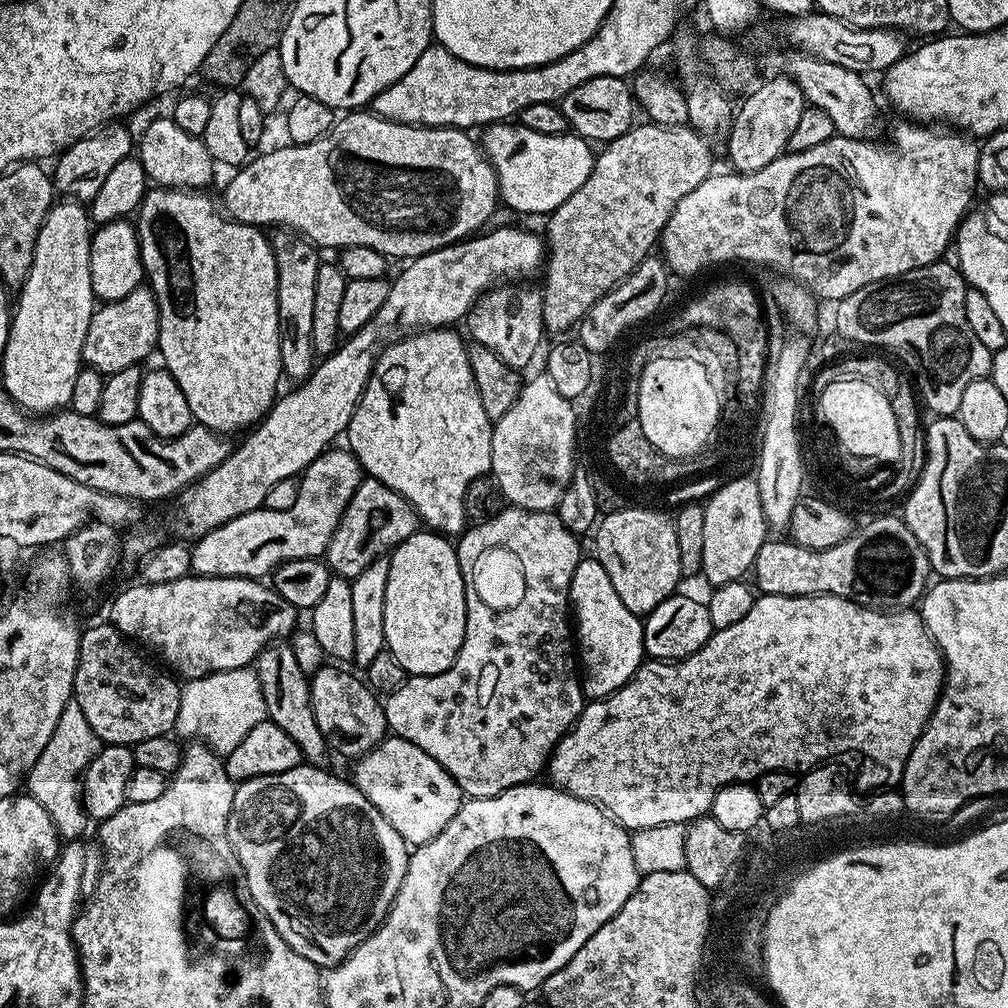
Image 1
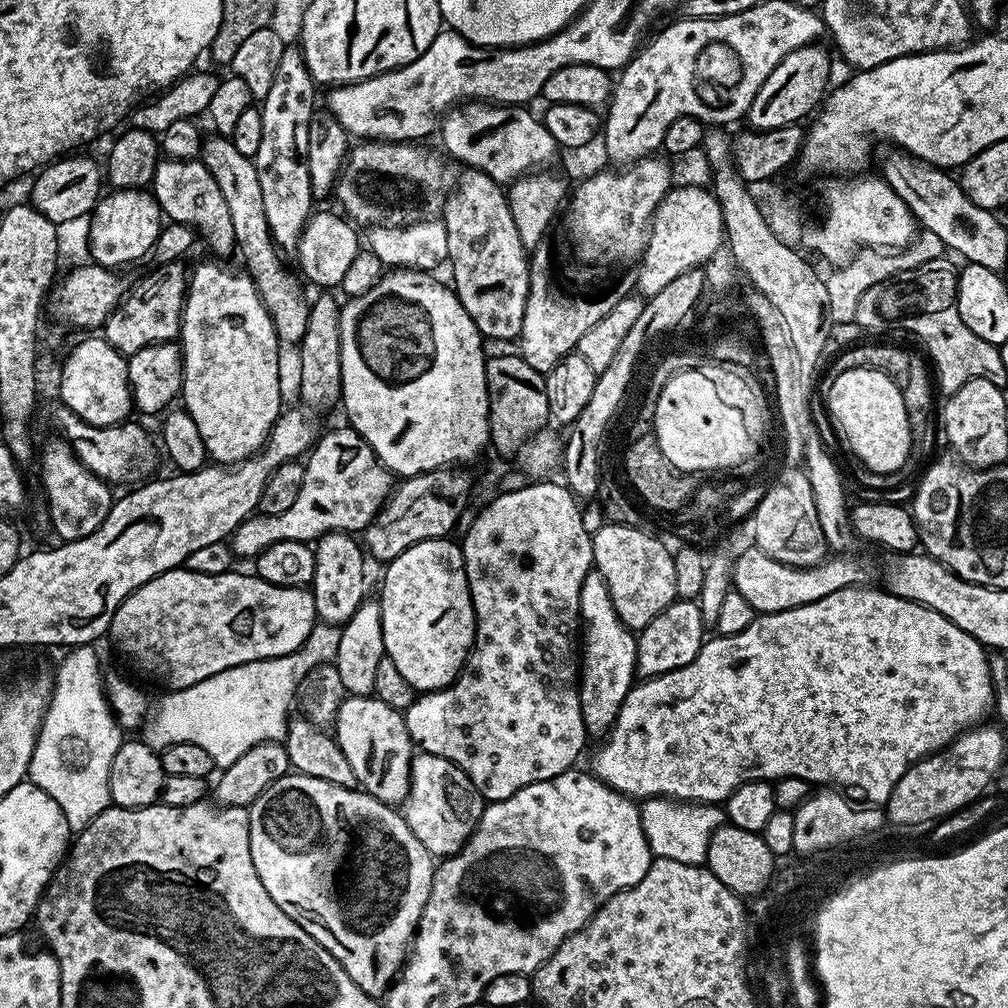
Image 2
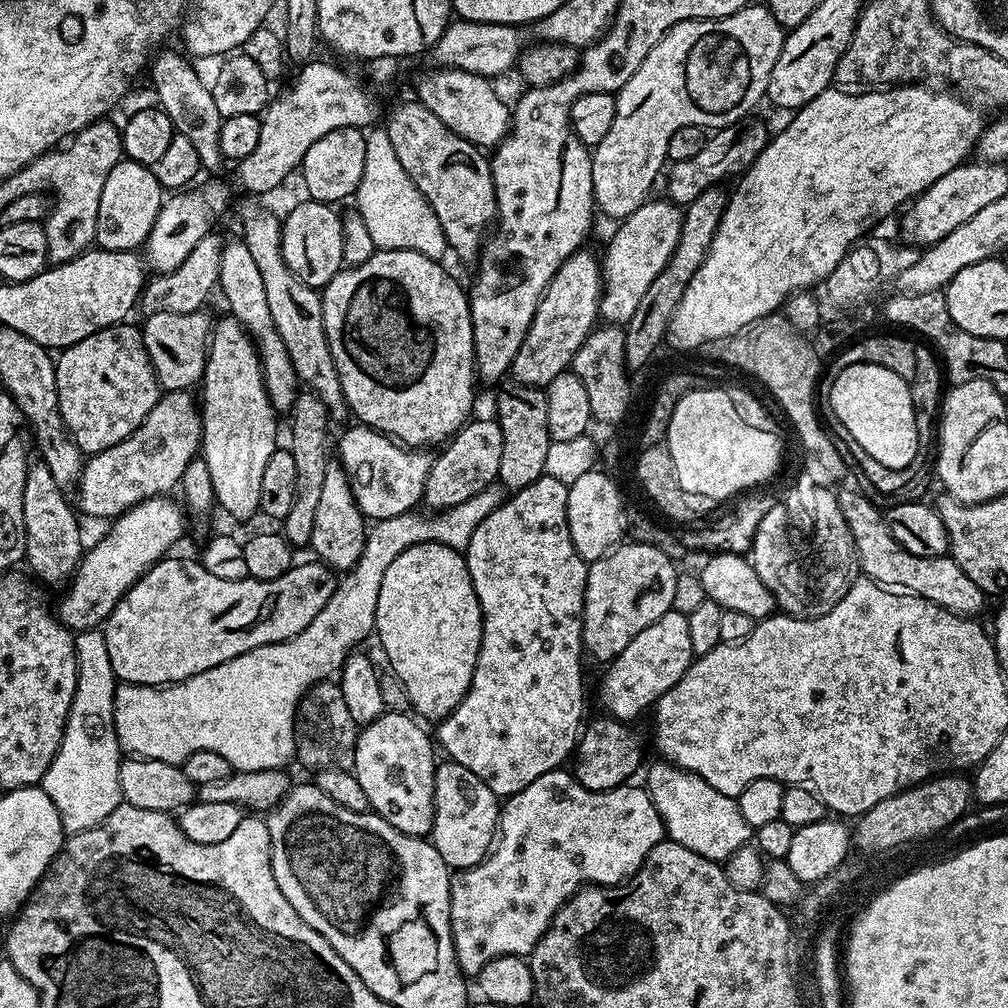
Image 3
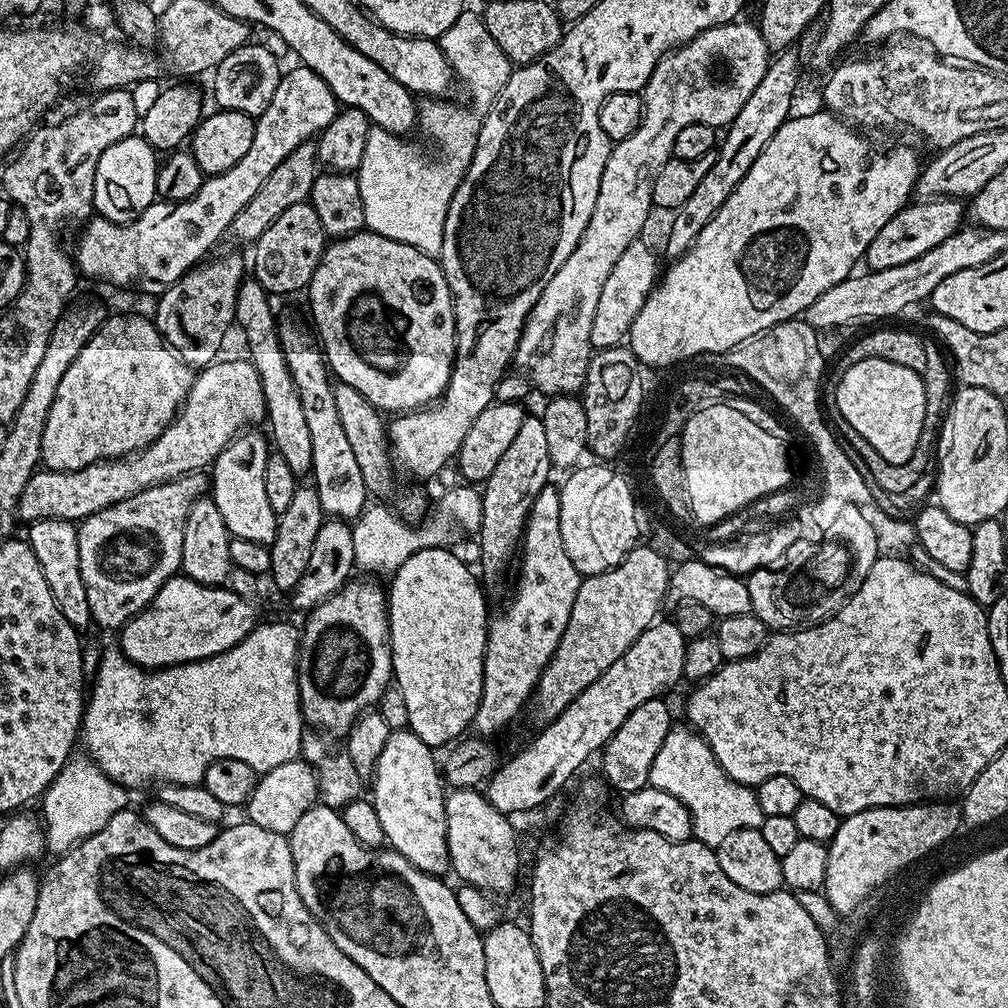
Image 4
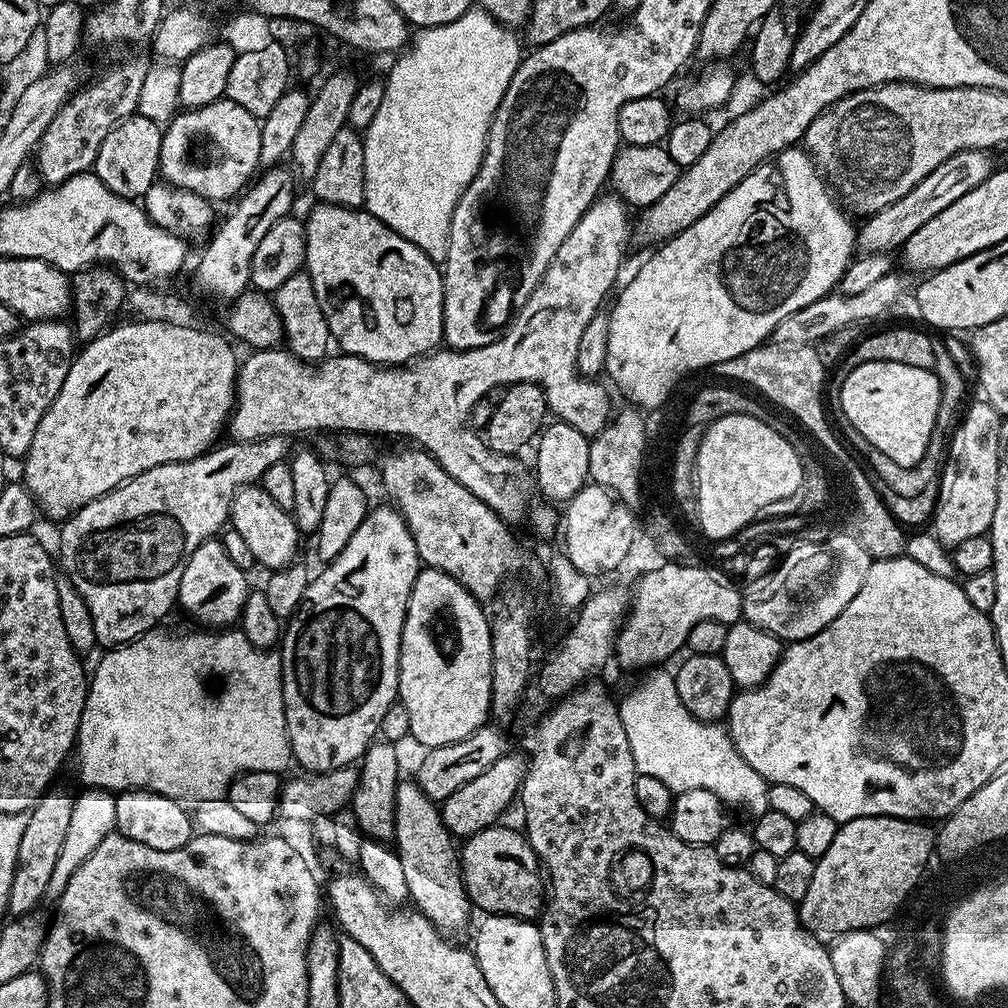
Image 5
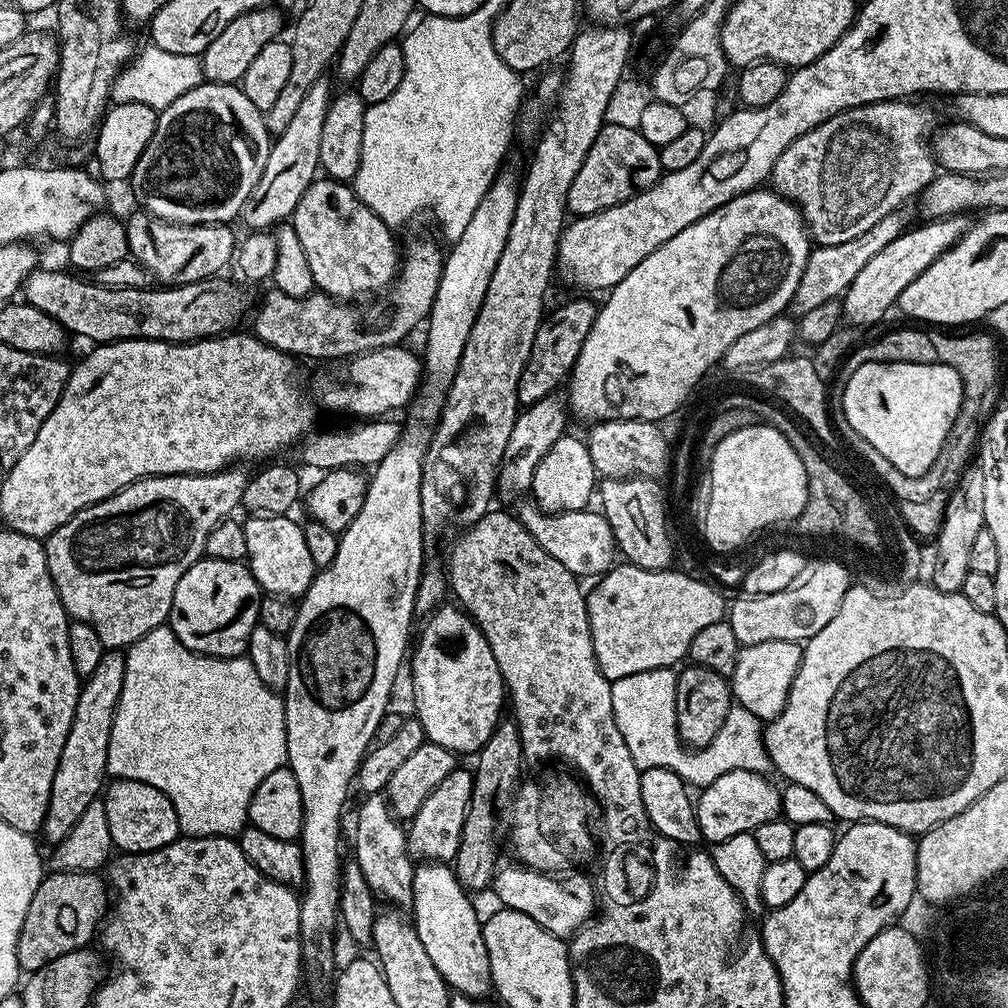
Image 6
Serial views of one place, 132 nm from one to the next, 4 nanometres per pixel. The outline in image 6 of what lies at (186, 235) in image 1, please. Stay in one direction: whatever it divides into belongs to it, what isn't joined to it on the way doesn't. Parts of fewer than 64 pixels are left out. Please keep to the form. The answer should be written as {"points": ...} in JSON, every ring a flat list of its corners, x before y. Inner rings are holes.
{"points":[[252,514,243,521,246,530,246,563,252,572,253,578,259,582,261,589,265,593,282,596,285,598,299,598,304,595,304,591,312,585,312,580,316,576,317,569,314,566,314,558,310,558,310,549,306,546,304,529,298,523,292,521,291,515,282,516,262,516]]}

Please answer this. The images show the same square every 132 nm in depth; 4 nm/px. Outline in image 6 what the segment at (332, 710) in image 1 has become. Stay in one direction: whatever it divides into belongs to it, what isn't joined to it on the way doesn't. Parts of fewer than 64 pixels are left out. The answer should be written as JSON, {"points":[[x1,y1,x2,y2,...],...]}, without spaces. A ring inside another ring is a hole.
{"points":[[424,862,416,868,416,873,412,879,412,906,410,909,410,919,416,926,418,938,422,938,422,946,426,946,426,954,430,954,430,962,434,962,434,966,438,966,438,974,442,974,444,981,448,983,449,989,453,993,461,996,471,996,473,998,487,997,487,992,493,991,492,975,490,974,490,954,486,954,486,942,484,941,484,929,482,927,482,916,476,913,476,908,472,905,473,897,465,892,464,888,458,882,455,871,447,863,444,862]]}

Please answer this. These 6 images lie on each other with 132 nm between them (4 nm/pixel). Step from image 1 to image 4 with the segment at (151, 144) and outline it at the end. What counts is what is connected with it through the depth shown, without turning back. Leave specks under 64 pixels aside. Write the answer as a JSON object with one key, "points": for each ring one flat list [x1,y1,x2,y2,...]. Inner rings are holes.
{"points":[[245,278,240,283,236,299,235,323,244,331,244,340,248,343,247,359,251,360,258,378,262,382,264,410,266,413,267,435,275,455,280,456,294,470,297,478,304,478,312,471,314,453,310,429,302,410,302,398,298,398,298,386,290,378,290,366,286,366,286,354,282,354,278,316,272,313,270,294,255,278]]}

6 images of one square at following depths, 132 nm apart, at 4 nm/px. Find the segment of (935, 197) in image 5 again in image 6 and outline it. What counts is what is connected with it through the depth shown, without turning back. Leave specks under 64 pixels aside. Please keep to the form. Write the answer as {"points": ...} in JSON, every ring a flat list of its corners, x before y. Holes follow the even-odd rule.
{"points":[[908,206,895,208,893,212,886,214,886,218,882,218,882,222,874,222,874,226,870,226,870,230,866,230,866,234,862,234,858,238,850,238,850,242,838,242,838,246,813,247,811,255,808,256,806,270,802,274,802,282,798,282,798,290,792,299,791,311,803,314,814,310,814,306,822,306,822,302,843,297,850,282,854,282,854,278,858,278,862,266,866,266,866,262,870,262,870,258,874,258,874,254,878,254,878,250,890,246,890,242,894,242,894,238,898,238,902,233,908,231,913,223,910,209,911,207]]}

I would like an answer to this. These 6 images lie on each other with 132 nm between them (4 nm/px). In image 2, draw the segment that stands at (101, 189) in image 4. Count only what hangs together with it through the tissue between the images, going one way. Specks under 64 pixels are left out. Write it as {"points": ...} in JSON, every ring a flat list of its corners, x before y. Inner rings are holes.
{"points":[[121,188,112,190,101,195,100,201,90,213,88,224,88,248,92,251,91,259,102,267,113,270,123,269,123,264,132,264,135,260,140,260,144,255,151,253,156,247,156,240,159,238,162,227,162,213,160,204,151,191,144,188]]}

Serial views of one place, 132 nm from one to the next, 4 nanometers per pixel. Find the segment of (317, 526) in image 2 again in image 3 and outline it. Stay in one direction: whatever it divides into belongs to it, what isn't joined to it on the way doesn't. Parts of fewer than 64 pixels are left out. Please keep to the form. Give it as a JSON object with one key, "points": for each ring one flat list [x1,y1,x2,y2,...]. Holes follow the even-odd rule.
{"points":[[356,422,353,425,340,436,338,460,348,475,360,513,375,522,413,511,424,499,424,487,432,469,433,453,409,448,367,424]]}

